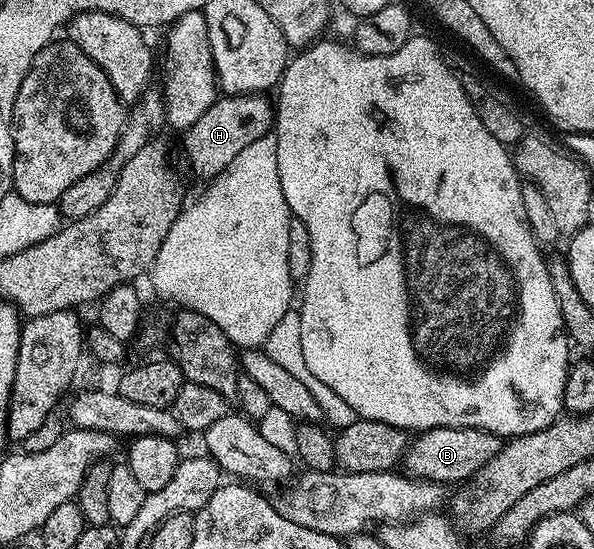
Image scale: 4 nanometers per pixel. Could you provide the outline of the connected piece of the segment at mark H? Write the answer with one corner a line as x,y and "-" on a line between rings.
267,94
258,95
224,95
217,98
214,105
210,105
210,109
206,109
206,113
202,113
202,117
198,117
198,121
194,121
194,125
190,125
190,129
183,132
184,139
184,159
188,162
188,167
203,181
211,181
217,175
223,173
226,165
230,165
230,161
234,161
234,157
238,157
238,153
242,153
242,149
246,149
246,145
251,145
254,141
258,141
258,137
269,134
274,127
274,103

